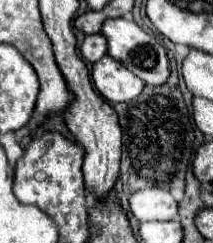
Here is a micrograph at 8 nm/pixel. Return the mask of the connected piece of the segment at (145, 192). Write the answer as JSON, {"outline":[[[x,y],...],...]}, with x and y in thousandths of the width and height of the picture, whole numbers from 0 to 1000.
{"outline":[[[662,778],[606,819],[653,909],[793,909],[831,885],[831,827],[775,778]]]}

